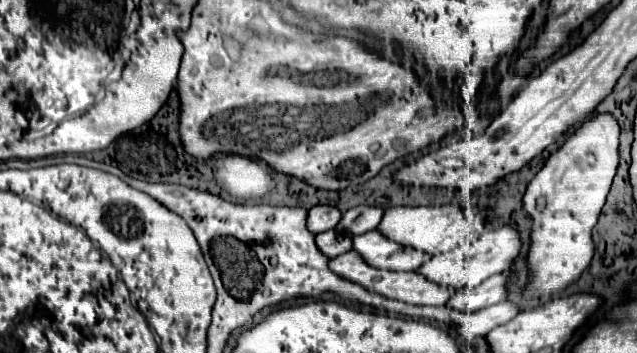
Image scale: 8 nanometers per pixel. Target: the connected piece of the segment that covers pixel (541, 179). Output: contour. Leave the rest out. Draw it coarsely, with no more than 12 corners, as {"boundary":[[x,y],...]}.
{"boundary":[[593,113],[523,197],[525,295],[551,295],[593,257],[621,127]]}

